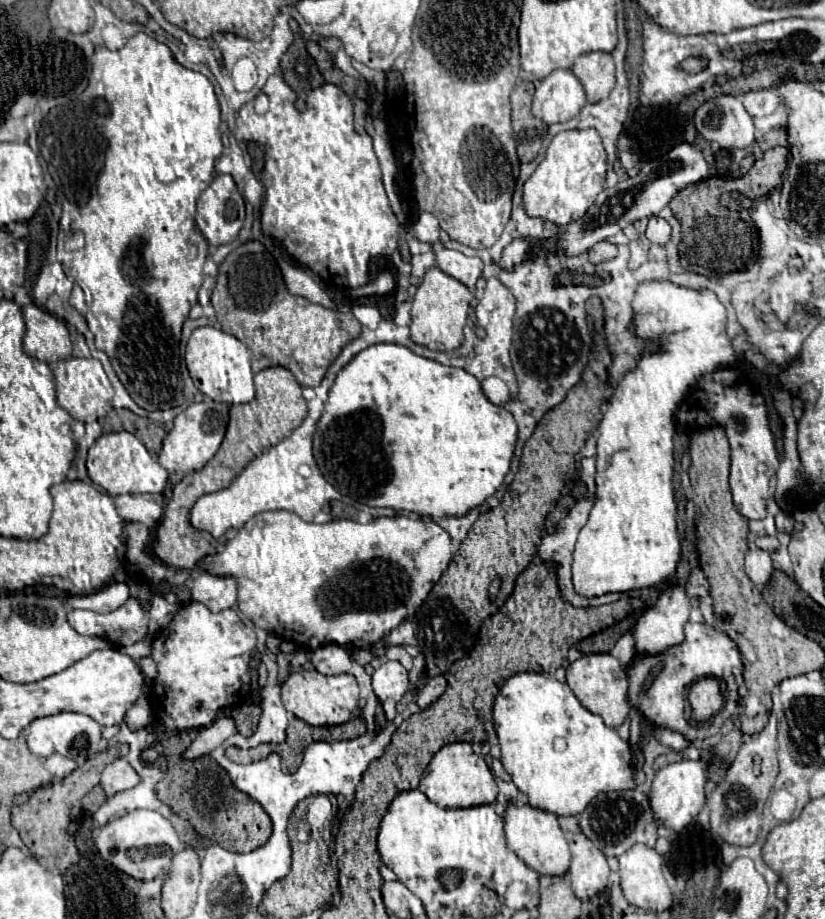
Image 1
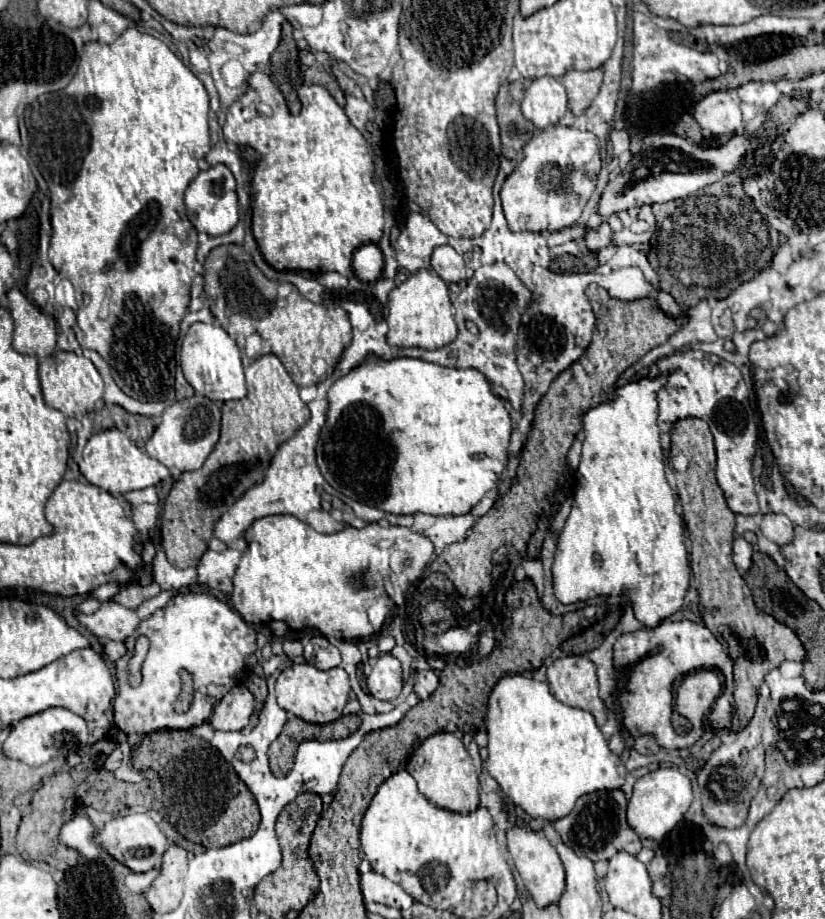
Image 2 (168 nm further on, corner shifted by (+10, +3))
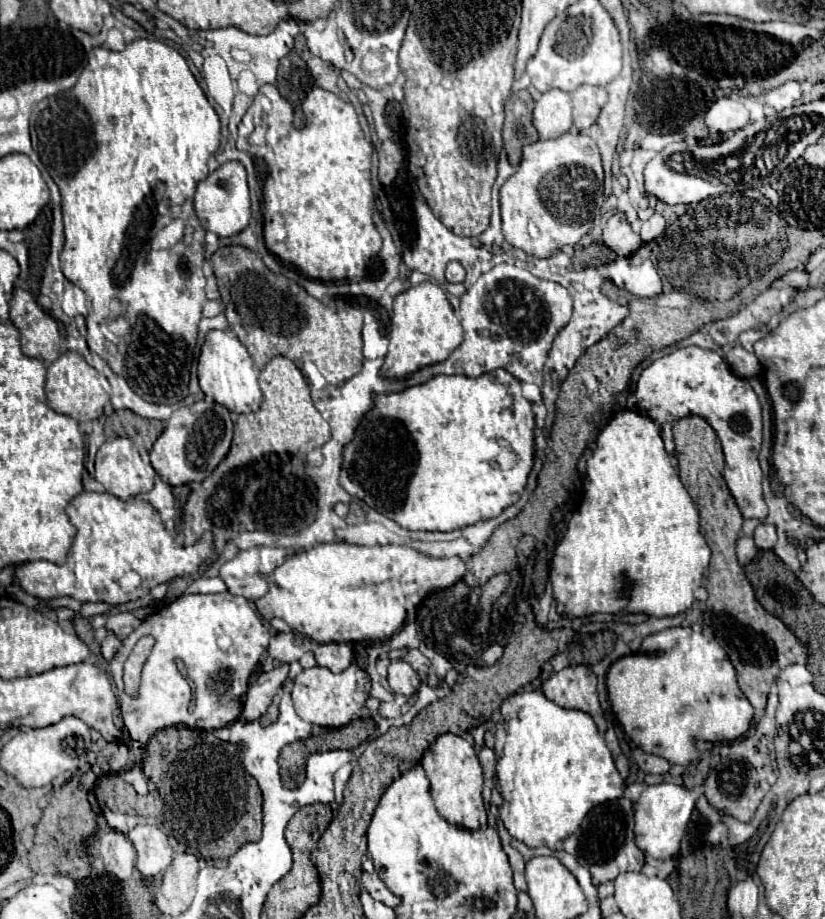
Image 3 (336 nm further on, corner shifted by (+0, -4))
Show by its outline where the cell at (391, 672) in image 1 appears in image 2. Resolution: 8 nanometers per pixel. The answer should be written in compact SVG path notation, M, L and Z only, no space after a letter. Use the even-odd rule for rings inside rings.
M381 654L371 674L367 676L369 692L379 700L393 700L403 688L401 662L391 654Z

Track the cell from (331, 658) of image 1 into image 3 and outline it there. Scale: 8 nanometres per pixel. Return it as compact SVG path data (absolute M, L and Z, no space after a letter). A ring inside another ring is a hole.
M323 643L315 649L315 661L331 673L341 673L353 663L353 649L347 643Z

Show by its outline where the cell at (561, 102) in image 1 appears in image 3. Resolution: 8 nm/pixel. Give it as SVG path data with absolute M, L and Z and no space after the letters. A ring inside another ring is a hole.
M551 89L541 95L533 109L533 125L541 139L555 139L573 127L571 95L561 89Z

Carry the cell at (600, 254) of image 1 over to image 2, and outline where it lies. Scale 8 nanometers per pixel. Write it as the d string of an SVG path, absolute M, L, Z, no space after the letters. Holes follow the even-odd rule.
M603 222L599 228L591 230L591 232L585 236L585 244L587 244L587 248L589 248L591 252L597 252L597 250L601 250L601 248L605 248L605 246L611 244L611 236L613 236L613 234L611 234L609 224Z

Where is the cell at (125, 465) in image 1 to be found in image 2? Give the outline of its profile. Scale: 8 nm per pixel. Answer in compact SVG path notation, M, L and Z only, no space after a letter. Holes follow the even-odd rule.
M117 428L101 430L89 438L89 442L83 450L83 462L79 464L79 468L81 468L81 474L87 478L87 482L111 492L113 496L155 486L171 474L161 462L157 462L157 460L149 458L145 452L141 452L135 446L135 442L129 440L129 436Z

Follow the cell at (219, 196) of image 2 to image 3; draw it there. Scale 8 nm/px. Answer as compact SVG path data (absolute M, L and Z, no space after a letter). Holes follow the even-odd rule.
M231 161L231 163L221 165L205 181L201 181L195 191L195 213L205 231L213 231L219 237L233 237L241 233L249 225L249 219L251 219L245 167L237 161Z

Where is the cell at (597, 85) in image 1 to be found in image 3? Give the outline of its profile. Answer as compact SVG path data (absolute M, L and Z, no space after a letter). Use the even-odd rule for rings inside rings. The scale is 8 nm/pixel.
M581 85L573 93L573 123L577 129L587 129L599 117L599 111L607 103L605 87Z

